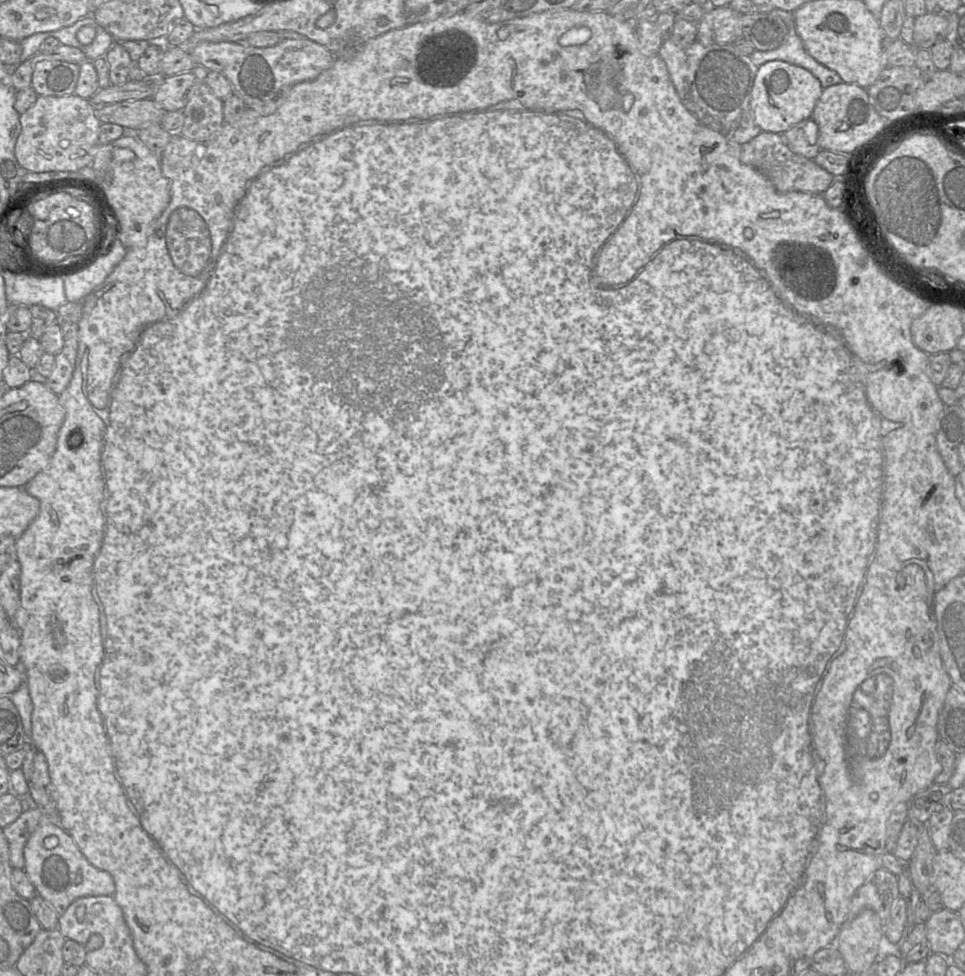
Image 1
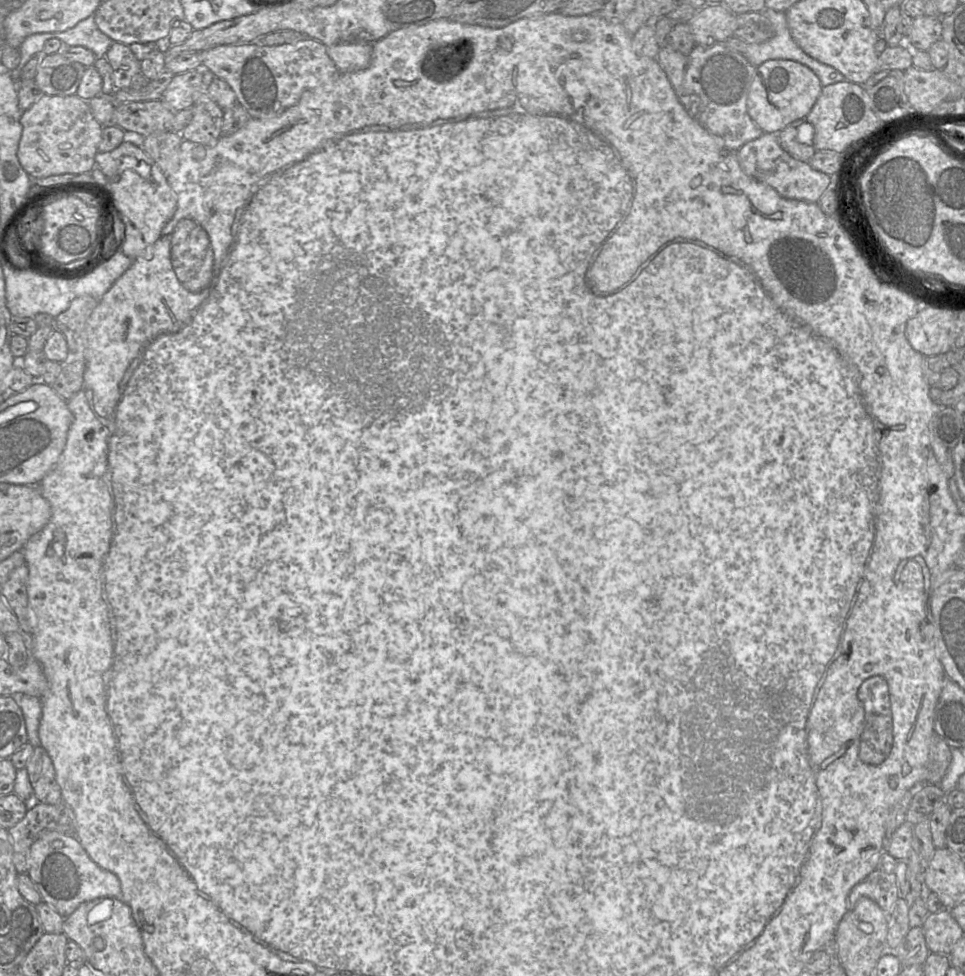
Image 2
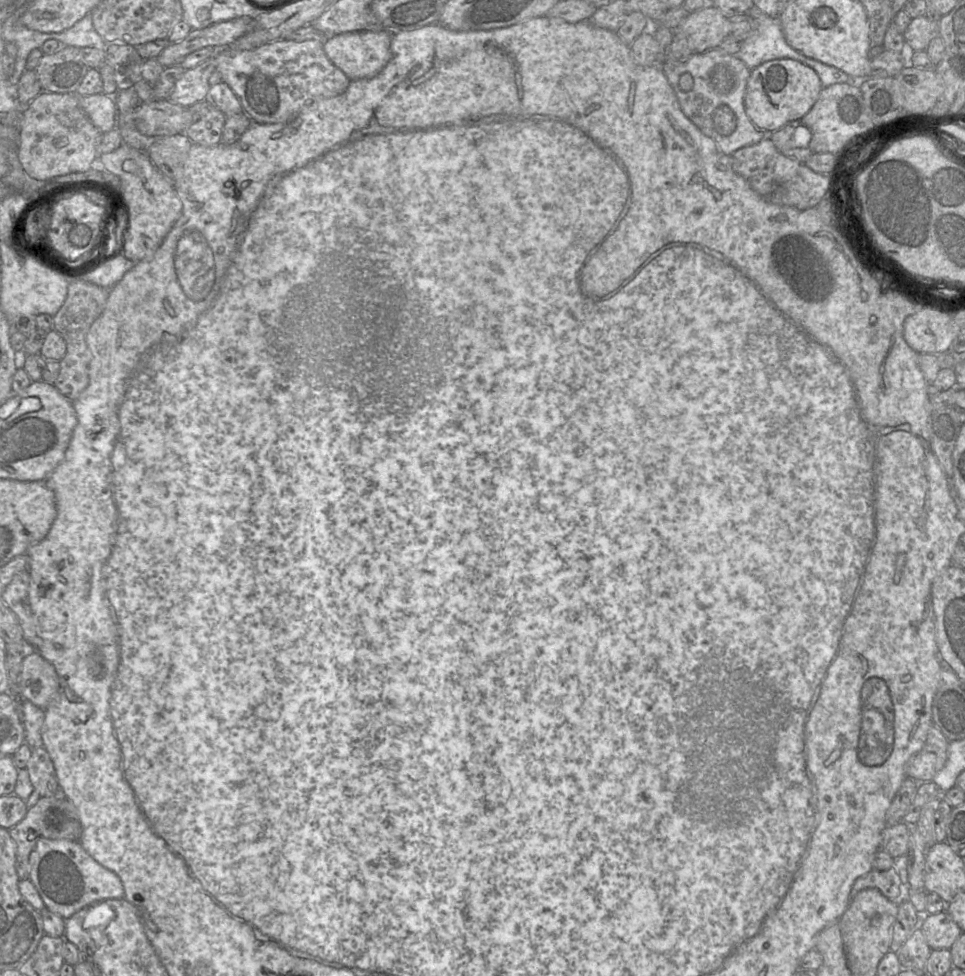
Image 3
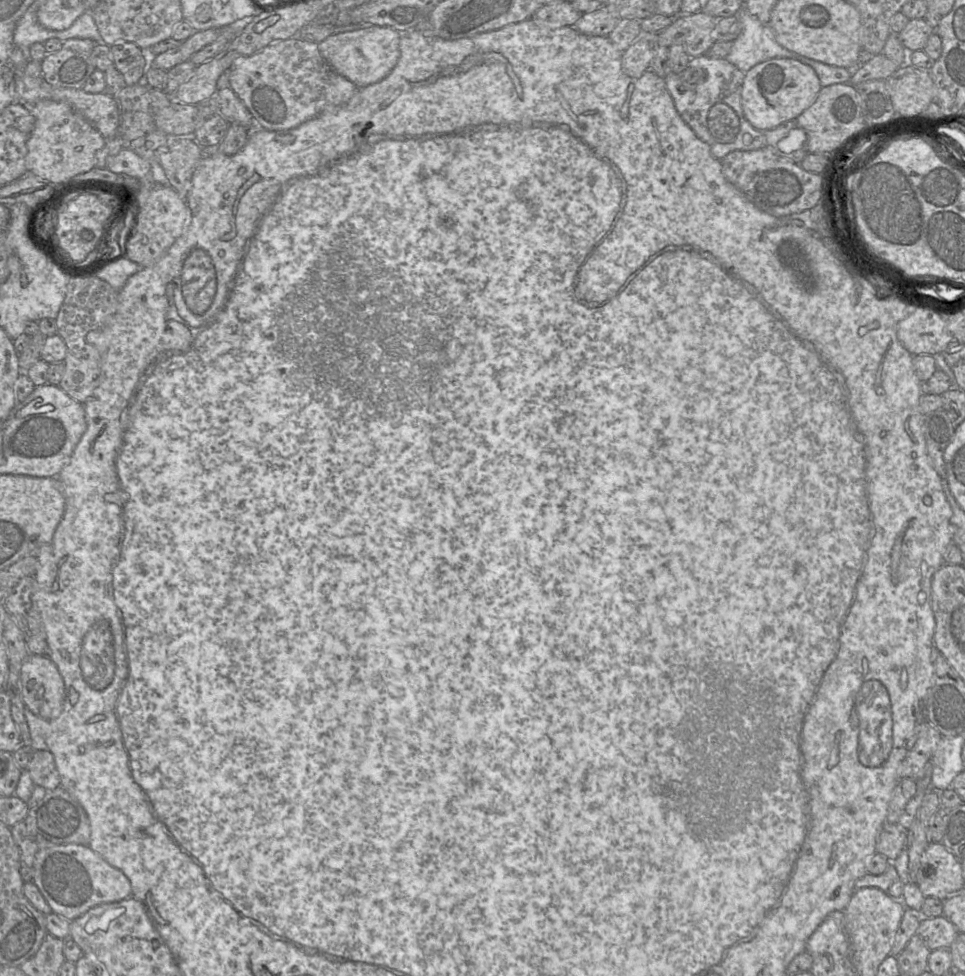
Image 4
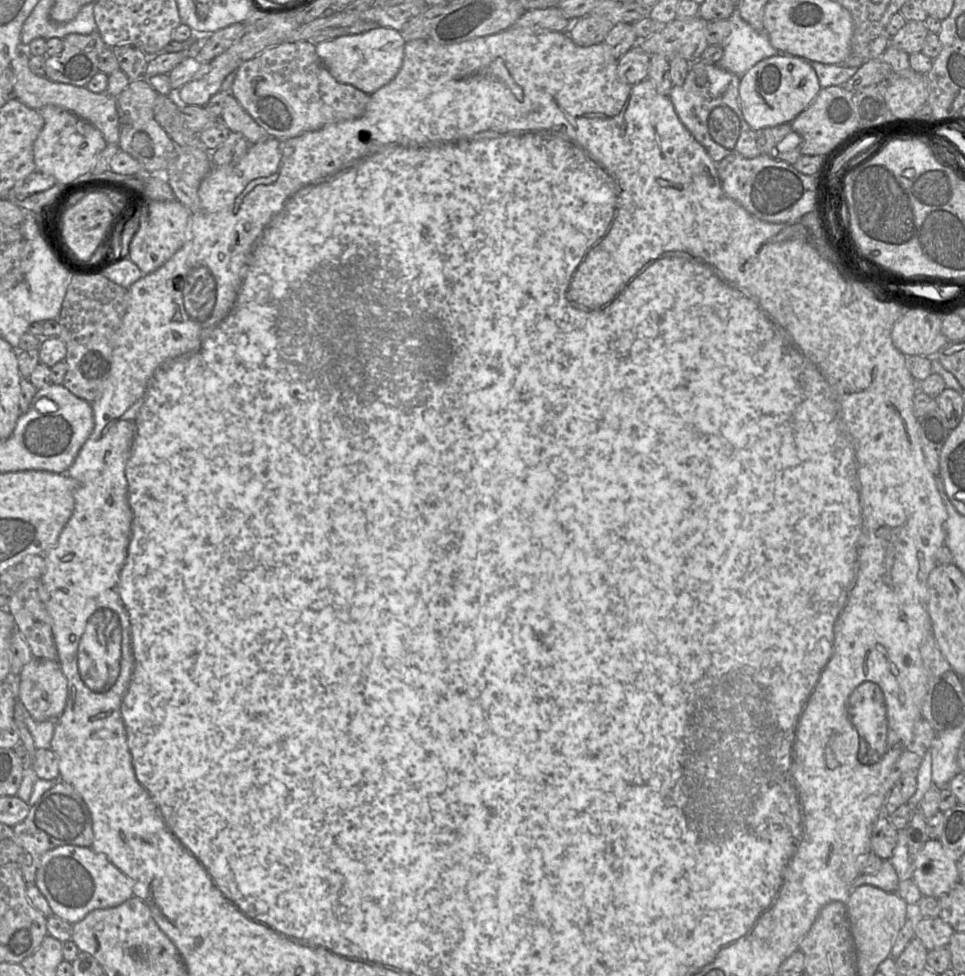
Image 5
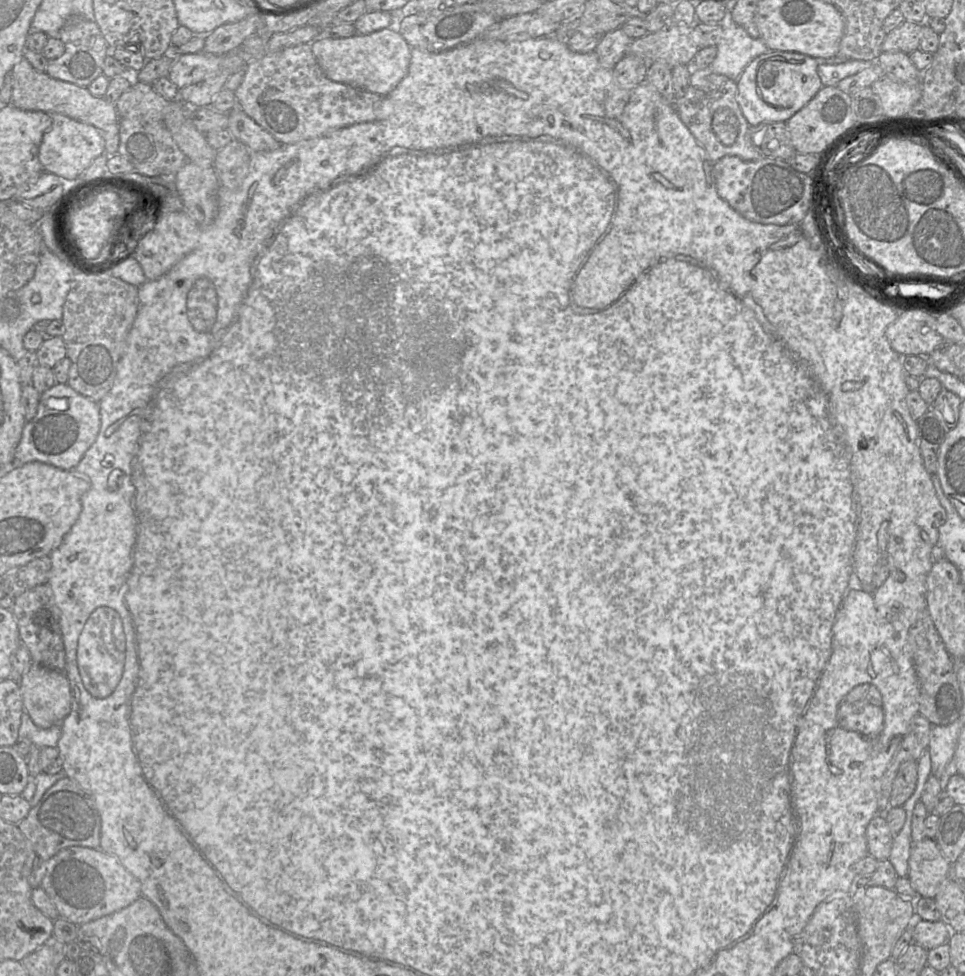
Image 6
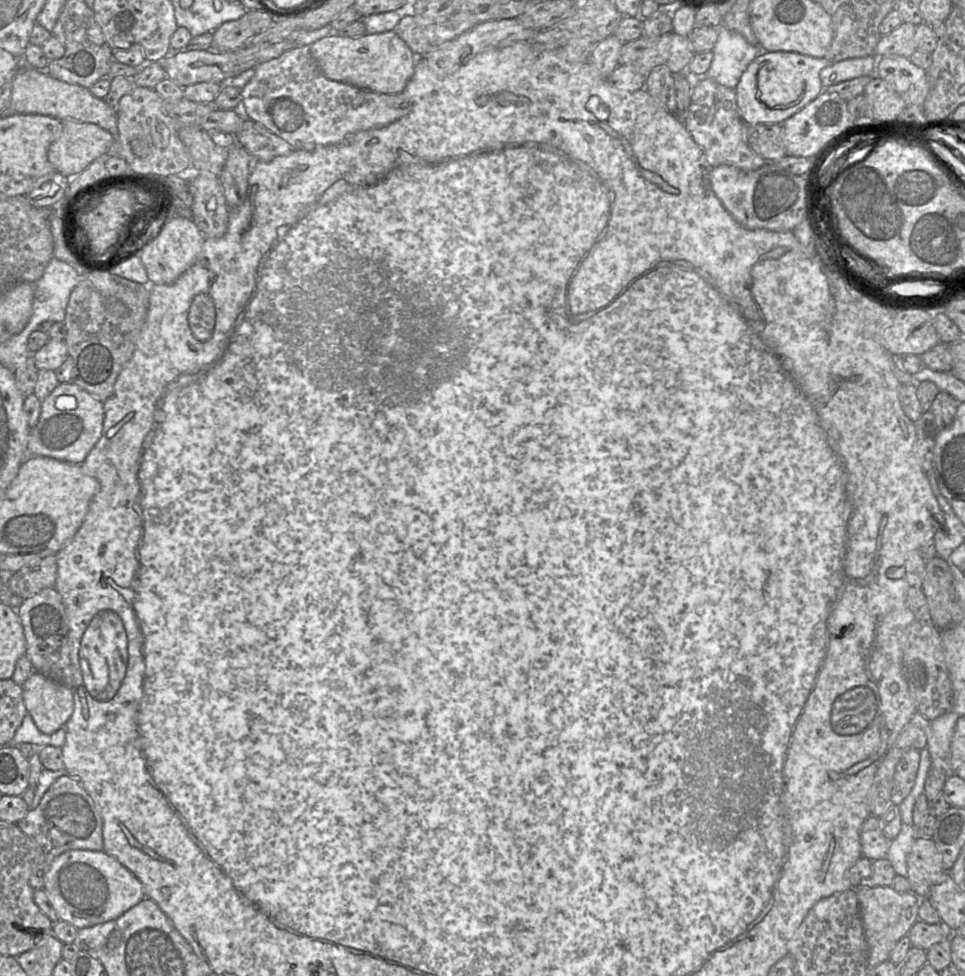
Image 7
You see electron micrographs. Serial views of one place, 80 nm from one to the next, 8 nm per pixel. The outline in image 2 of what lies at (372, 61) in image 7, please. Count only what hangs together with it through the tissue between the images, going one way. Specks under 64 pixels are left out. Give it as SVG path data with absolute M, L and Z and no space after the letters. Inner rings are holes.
M344 42L327 47L327 53L340 73L366 69L372 57L373 43Z

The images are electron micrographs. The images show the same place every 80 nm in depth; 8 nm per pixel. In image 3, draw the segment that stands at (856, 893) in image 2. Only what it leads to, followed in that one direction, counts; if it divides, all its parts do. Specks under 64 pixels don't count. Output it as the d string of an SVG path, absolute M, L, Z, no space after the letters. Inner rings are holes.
M893 867L884 871L872 869L860 876L852 886L851 899L863 889L878 889L891 901L899 901L904 896L899 875Z

